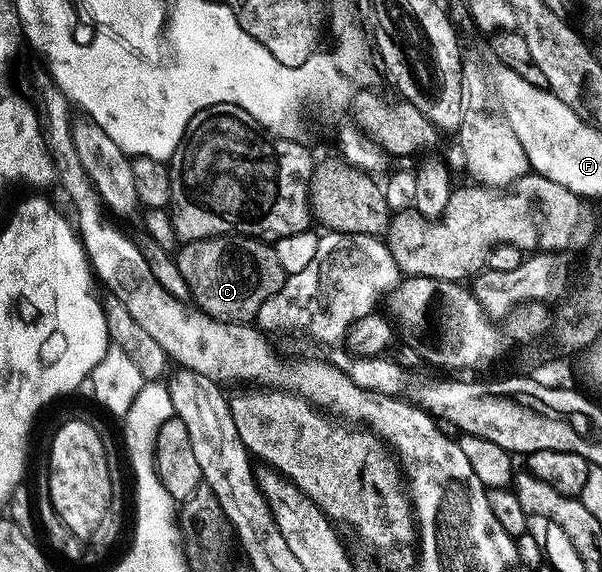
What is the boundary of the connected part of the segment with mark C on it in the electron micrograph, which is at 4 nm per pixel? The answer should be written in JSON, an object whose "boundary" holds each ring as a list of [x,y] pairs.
{"boundary":[[[221,235],[197,241],[186,241],[175,250],[174,258],[178,271],[181,272],[182,279],[185,280],[188,288],[191,304],[219,321],[251,322],[255,318],[258,307],[262,307],[262,303],[266,303],[270,295],[274,295],[284,286],[286,274],[282,271],[282,263],[278,263],[275,248],[254,237]]]}

